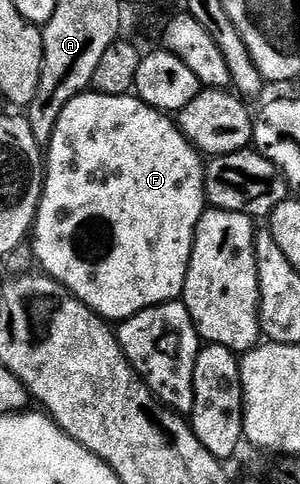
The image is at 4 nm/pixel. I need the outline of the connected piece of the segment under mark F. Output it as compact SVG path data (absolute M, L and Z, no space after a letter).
M82 92L62 108L62 116L58 116L58 124L54 128L54 136L46 147L46 173L44 175L44 194L40 198L40 207L36 213L34 227L34 258L45 275L61 282L67 290L71 290L80 301L105 320L123 320L142 312L151 306L160 306L164 302L177 301L183 295L186 284L186 272L192 255L192 245L196 239L196 225L206 209L205 171L206 162L201 151L189 142L180 131L179 125L172 122L163 110L147 106L141 98L123 94L110 96L95 92Z

